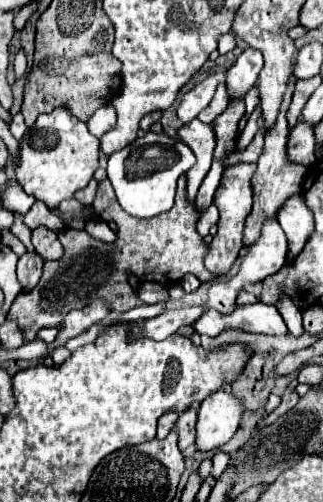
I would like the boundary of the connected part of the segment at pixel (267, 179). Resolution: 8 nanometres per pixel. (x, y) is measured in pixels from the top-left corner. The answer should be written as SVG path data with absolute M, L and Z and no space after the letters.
M292 74L290 76L290 82L288 82L288 88L286 88L286 94L282 98L282 104L280 104L280 112L278 112L278 118L276 118L276 124L272 128L266 130L266 144L264 144L264 154L260 156L258 160L258 170L252 178L252 188L254 188L254 208L250 212L250 216L246 218L246 228L244 228L244 244L254 244L256 238L260 236L262 232L262 226L266 220L274 220L276 216L276 210L280 208L280 204L302 190L302 182L304 182L304 176L306 176L306 168L296 164L296 162L290 162L288 160L288 152L286 152L286 144L288 144L288 134L290 134L290 128L288 128L288 120L286 120L286 110L290 106L290 100L292 100L292 92L294 92L294 84L296 84L296 76Z

